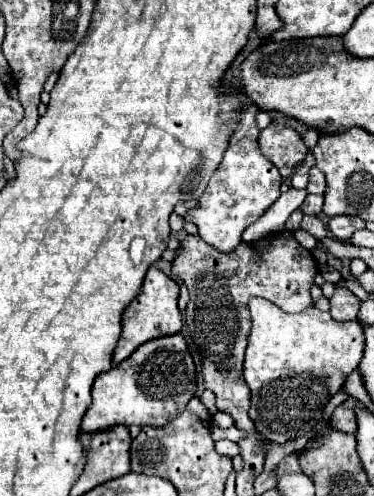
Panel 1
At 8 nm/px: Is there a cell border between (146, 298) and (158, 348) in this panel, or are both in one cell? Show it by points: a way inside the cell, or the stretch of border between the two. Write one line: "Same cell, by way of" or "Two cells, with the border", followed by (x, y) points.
Two cells, with the border (112, 366), (119, 365), (141, 345), (147, 344), (153, 339), (160, 339), (161, 337), (180, 333)

